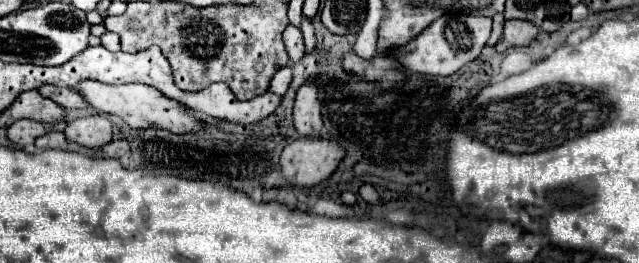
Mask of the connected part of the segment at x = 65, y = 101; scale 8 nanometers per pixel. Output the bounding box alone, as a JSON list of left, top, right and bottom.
[38,84,86,110]

